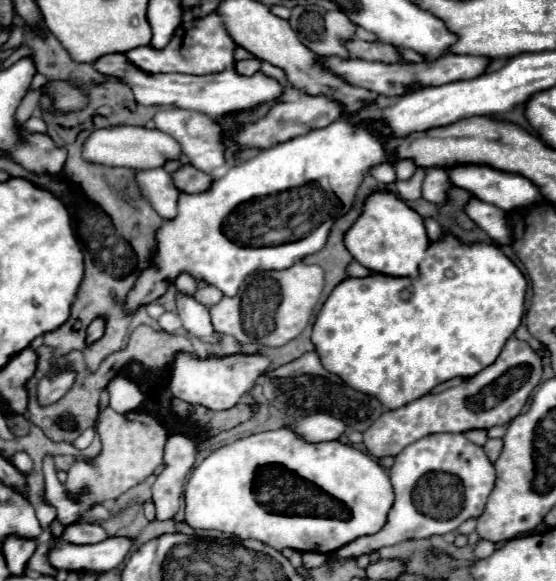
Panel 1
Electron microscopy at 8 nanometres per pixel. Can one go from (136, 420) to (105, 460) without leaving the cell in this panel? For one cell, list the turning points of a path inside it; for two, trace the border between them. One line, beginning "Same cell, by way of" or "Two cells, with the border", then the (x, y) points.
Same cell, by way of (123, 441)

